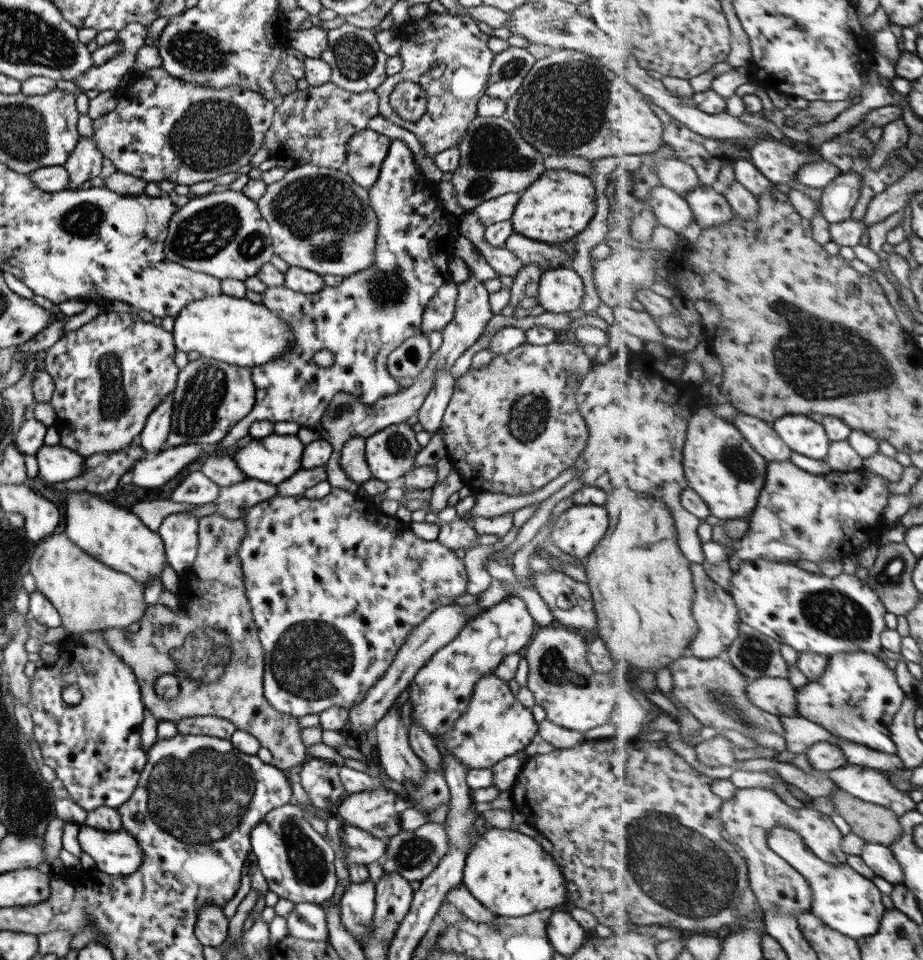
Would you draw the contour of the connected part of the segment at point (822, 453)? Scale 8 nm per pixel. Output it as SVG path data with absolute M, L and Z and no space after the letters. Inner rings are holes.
M788 414L771 425L795 452L815 460L828 458L833 440L828 437L822 423L811 420L807 415Z

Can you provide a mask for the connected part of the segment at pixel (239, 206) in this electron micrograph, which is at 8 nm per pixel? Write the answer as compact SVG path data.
M229 189L201 197L192 196L172 214L163 244L167 260L219 280L243 281L255 275L259 267L274 255L268 224L261 216L256 201Z

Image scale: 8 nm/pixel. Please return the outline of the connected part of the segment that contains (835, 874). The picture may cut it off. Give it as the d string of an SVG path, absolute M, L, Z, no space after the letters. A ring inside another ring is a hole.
M777 826L768 830L769 846L793 868L804 874L813 889L814 901L811 912L823 922L855 940L872 937L879 932L885 906L881 902L881 890L873 880L855 870L849 863L829 864L817 855L801 834L789 826Z

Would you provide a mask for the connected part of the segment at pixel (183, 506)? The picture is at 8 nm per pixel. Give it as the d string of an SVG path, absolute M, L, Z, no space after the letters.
M157 498L145 499L140 502L134 501L122 505L113 501L113 504L131 511L151 532L157 532L169 515L178 512L189 512L198 507L196 504L189 504L187 502L173 502L171 500Z

